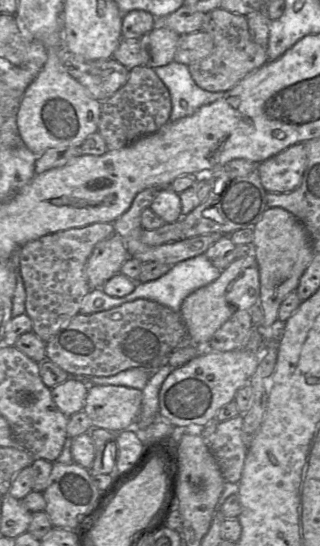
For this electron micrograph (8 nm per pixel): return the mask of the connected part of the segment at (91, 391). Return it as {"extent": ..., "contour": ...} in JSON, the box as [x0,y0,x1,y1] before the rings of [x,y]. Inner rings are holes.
{"extent":[83,385,142,432],"contour":[[[95,385],[88,388],[83,410],[89,416],[92,427],[121,432],[135,427],[141,405],[142,390],[117,385]]]}

